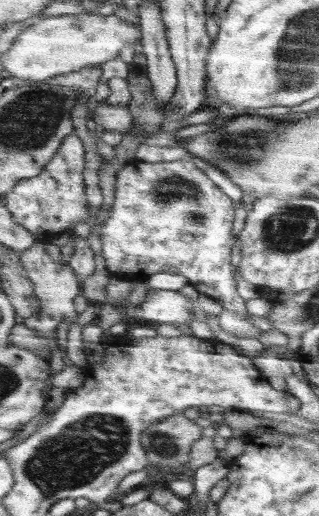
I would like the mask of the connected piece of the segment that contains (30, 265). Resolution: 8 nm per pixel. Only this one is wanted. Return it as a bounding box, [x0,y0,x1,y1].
[19,241,81,346]

